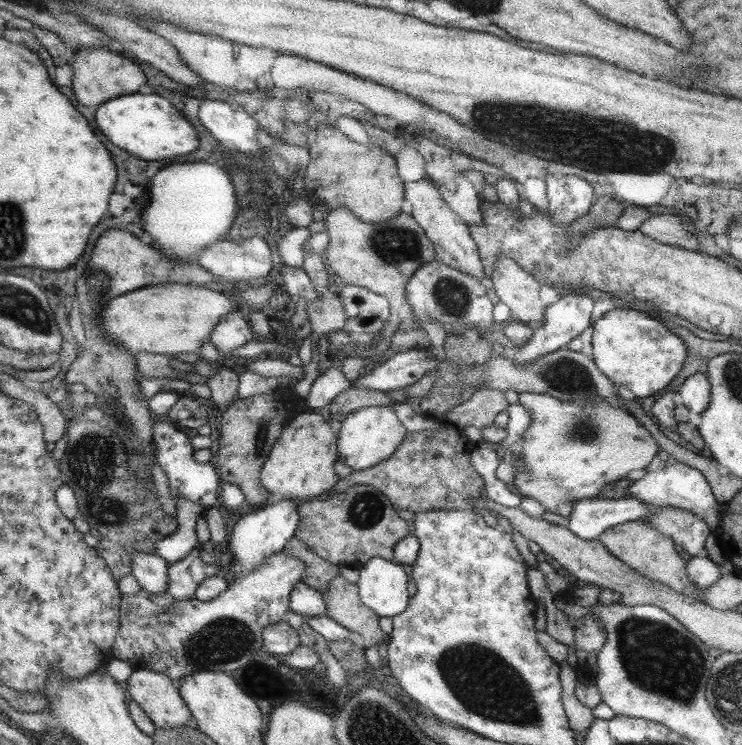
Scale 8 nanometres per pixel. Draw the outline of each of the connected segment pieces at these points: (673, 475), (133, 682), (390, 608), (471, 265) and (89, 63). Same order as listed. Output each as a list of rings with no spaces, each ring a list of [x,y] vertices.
[[[676,460],[669,461],[660,470],[648,473],[641,472],[639,479],[635,478],[634,475],[634,482],[628,484],[628,491],[630,492],[628,497],[640,499],[652,507],[672,506],[691,511],[692,514],[698,514],[714,530],[716,530],[721,522],[722,504],[716,500],[710,484],[706,480],[706,476],[700,470],[696,470],[696,468],[686,464],[681,464]]]
[[[134,671],[126,685],[132,698],[156,727],[172,729],[184,726],[192,717],[178,686],[164,674]]]
[[[374,557],[361,565],[356,584],[359,586],[359,595],[364,605],[375,611],[382,619],[402,614],[411,602],[409,588],[406,588],[408,574],[404,572],[402,566],[398,566],[398,563],[392,564],[392,561],[385,558]]]
[[[424,178],[419,182],[405,183],[405,200],[412,205],[412,218],[427,234],[436,249],[437,260],[455,267],[456,270],[467,271],[476,278],[486,278],[483,259],[479,254],[479,246],[472,239],[471,230],[460,215],[451,210],[439,194],[438,185],[432,179]]]
[[[78,48],[74,51],[76,54],[72,64],[74,69],[72,90],[78,102],[84,106],[100,106],[104,102],[111,101],[112,98],[134,94],[148,80],[147,75],[136,64],[132,64],[130,60],[126,60],[126,57],[122,58],[118,56],[118,53],[106,48]]]

